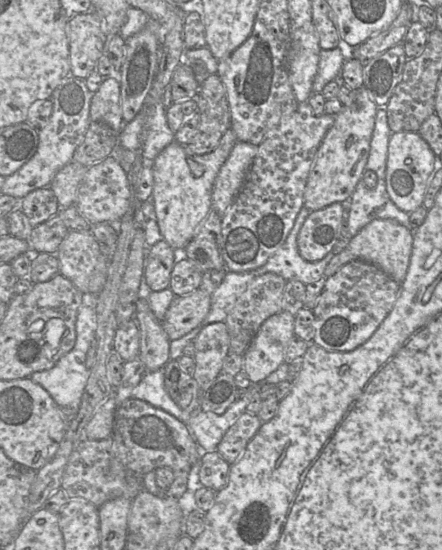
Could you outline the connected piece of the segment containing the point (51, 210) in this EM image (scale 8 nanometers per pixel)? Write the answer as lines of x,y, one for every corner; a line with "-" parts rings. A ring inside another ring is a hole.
49,186
31,191
22,200
22,212
31,228
57,215
59,210
58,200

